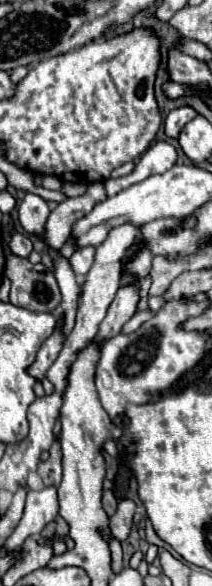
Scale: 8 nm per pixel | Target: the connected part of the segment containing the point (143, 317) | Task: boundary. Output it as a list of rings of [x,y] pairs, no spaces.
[[[138,311],[138,313],[136,313],[136,315],[122,327],[122,331],[124,331],[124,333],[132,333],[132,331],[136,331],[136,329],[138,329],[144,321],[148,321],[152,315],[154,315],[152,311]]]

